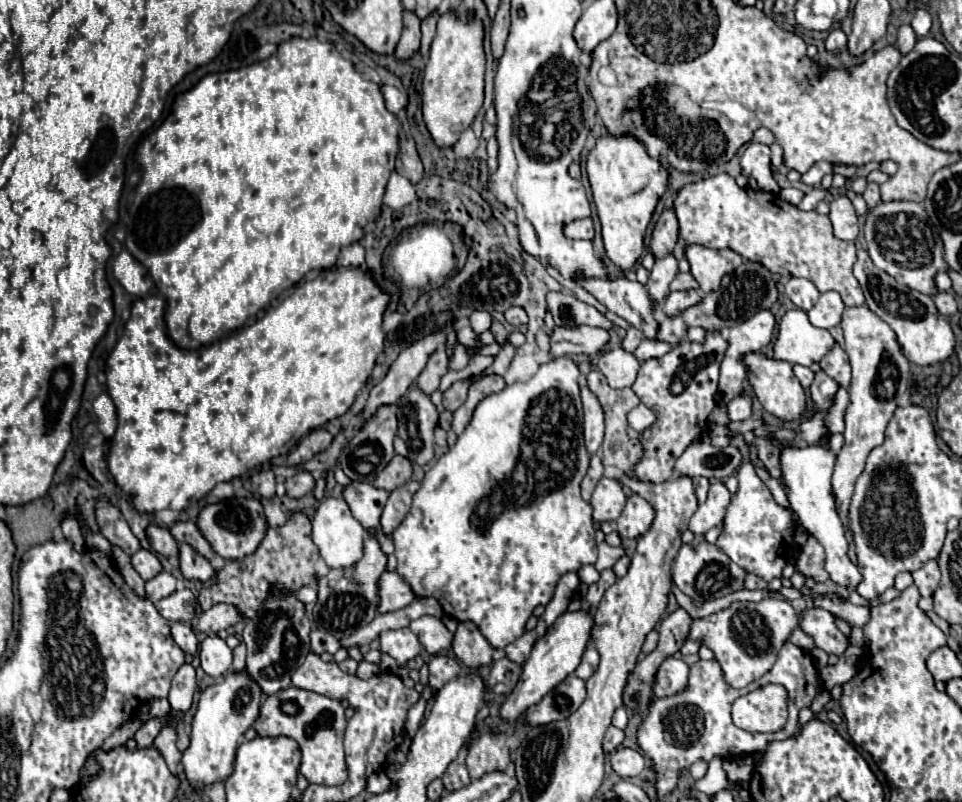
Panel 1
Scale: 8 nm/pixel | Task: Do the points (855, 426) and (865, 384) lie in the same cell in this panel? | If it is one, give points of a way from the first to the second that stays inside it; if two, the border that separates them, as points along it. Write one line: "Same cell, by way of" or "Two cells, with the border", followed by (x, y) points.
Same cell, by way of (854, 421)

